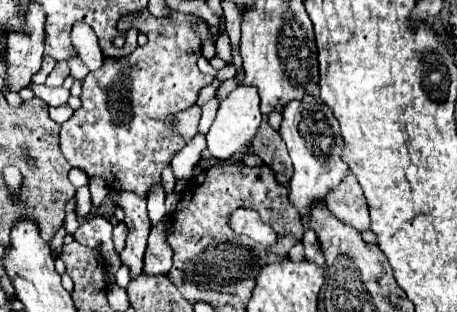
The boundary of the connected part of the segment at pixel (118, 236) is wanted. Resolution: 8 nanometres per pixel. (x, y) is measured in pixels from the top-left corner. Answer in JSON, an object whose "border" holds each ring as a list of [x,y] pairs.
{"border":[[[119,223],[119,225],[113,229],[113,241],[115,241],[115,251],[117,251],[117,253],[123,251],[125,237],[127,237],[127,227],[125,227],[123,223]]]}

